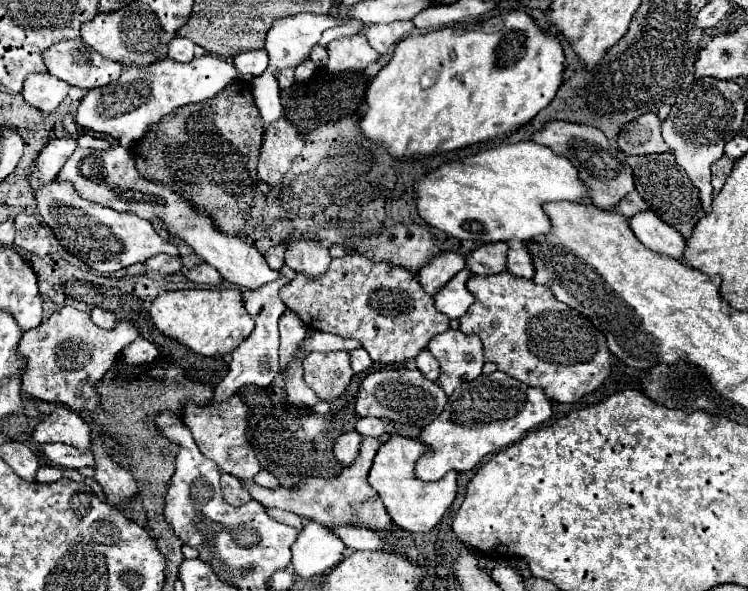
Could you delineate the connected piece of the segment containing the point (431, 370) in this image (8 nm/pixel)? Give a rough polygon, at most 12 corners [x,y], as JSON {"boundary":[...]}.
{"boundary":[[422,350],[416,356],[418,370],[430,378],[438,380],[440,366],[436,358]]}

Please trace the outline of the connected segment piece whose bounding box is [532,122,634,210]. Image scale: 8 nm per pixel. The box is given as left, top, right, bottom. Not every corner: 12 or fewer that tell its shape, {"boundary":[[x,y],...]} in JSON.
{"boundary":[[550,122],[532,136],[566,156],[592,204],[614,210],[634,192],[626,154],[602,130]]}

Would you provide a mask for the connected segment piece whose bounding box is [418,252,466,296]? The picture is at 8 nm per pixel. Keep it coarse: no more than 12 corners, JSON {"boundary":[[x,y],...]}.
{"boundary":[[442,252],[418,272],[420,286],[434,296],[462,268],[464,258]]}

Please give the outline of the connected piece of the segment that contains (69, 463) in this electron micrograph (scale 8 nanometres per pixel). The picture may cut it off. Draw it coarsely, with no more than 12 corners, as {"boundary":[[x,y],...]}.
{"boundary":[[44,444],[46,458],[60,468],[96,466],[92,450]]}

